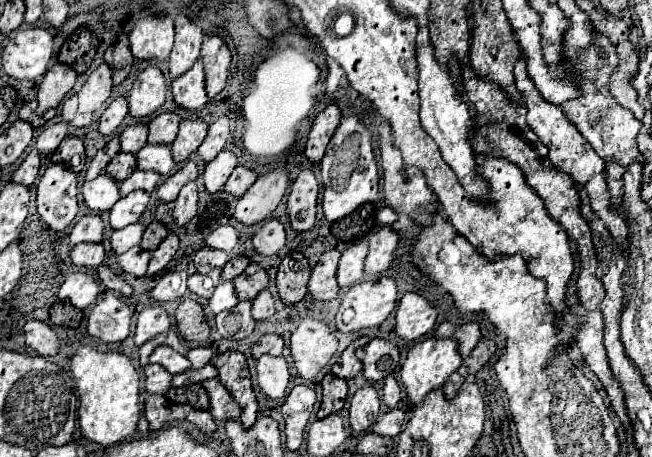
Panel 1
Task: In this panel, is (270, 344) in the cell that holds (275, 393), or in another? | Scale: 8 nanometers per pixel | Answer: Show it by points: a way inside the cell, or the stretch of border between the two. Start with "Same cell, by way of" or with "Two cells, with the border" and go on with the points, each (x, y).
Two cells, with the border (258, 359), (260, 359), (262, 356), (265, 356), (266, 354), (277, 357), (282, 355)

